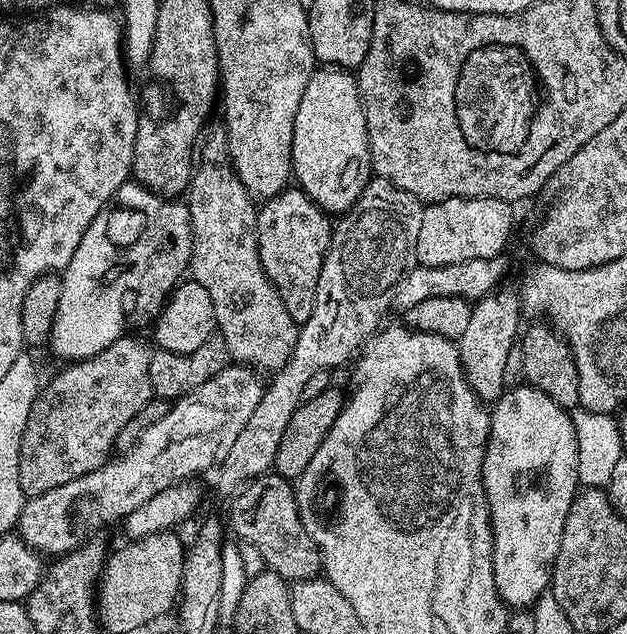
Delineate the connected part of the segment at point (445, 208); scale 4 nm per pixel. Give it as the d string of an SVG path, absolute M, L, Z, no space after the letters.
M450 197L444 201L432 201L421 215L421 231L417 234L418 264L425 267L445 267L453 263L465 263L469 259L489 259L500 256L511 237L512 202L496 197Z

